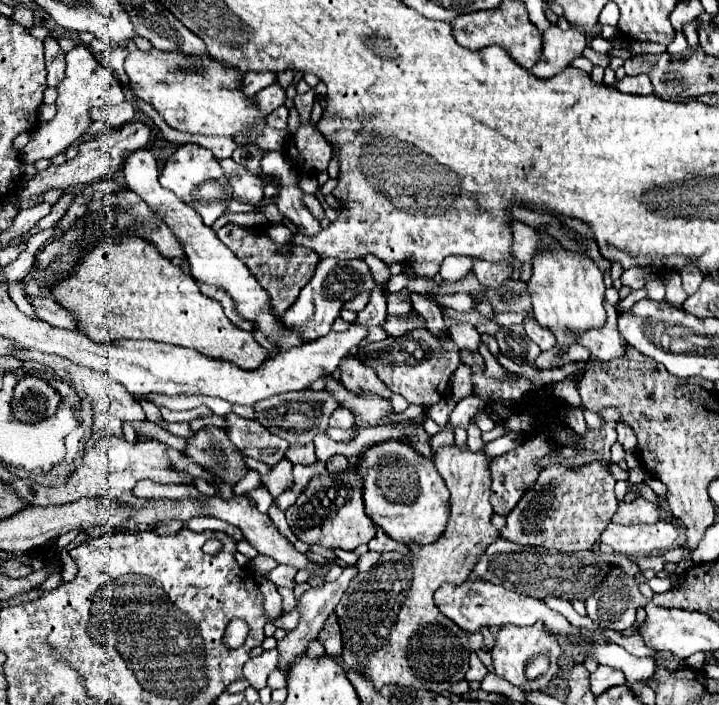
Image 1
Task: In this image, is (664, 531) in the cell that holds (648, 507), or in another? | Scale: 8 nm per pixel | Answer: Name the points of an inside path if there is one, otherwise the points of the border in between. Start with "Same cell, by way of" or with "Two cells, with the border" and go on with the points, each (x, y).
Two cells, with the border (612, 521), (614, 523), (621, 524), (622, 526), (637, 526), (637, 524), (656, 524), (657, 522), (660, 522), (660, 520)

